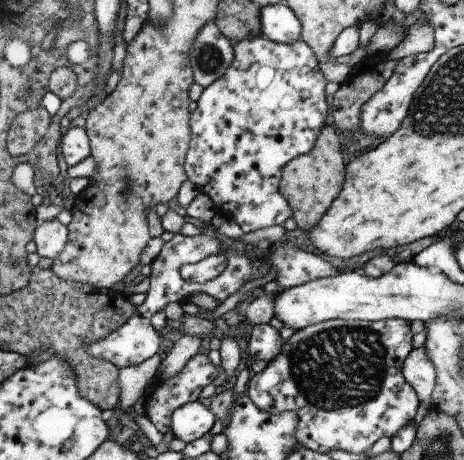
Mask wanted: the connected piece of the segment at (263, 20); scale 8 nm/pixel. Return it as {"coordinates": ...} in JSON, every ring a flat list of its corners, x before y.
{"coordinates":[[284,2,261,7,259,14,262,36,288,44,301,38,301,22]]}

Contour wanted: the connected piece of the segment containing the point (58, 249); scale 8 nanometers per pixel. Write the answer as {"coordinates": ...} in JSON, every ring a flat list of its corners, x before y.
{"coordinates":[[57,218,36,226,32,240,40,256,54,260,63,250,69,237,67,225]]}

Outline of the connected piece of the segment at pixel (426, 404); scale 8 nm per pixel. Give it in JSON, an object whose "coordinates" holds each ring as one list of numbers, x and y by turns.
{"coordinates":[[422,347,413,348,404,361,402,374,406,382,416,391,419,400,419,407,413,419,418,426,431,408,431,394,435,385,436,369]]}

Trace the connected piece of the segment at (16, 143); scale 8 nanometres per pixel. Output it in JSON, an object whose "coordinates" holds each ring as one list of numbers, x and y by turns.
{"coordinates":[[44,107,29,108,14,117,7,132,7,149,13,157,30,152,47,133,51,116]]}

